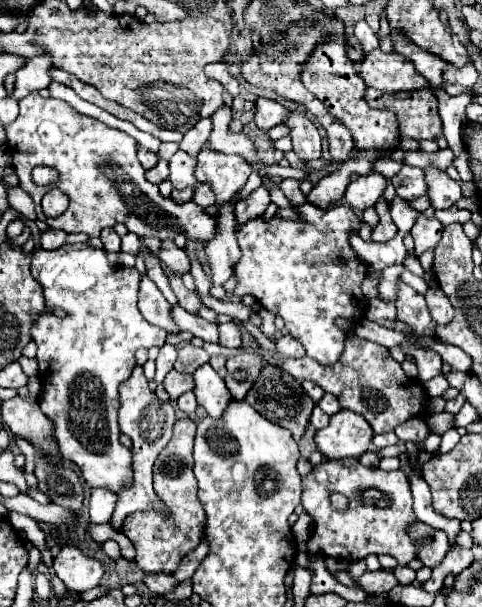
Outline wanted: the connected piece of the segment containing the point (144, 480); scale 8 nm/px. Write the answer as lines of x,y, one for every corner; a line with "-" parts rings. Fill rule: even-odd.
136,366
134,372
130,374
130,378
126,382
120,384
120,414
118,414
118,424
122,434
128,434
132,438
132,454
134,454
134,482
130,488
124,488
118,494
118,502
116,502
116,510
112,514
110,523
114,529
120,529
122,520
140,510
158,510
164,516
166,514
166,506
162,504
162,500
158,500
154,488
152,488
152,466
160,454
160,450
168,444
168,440
172,438
172,426
176,422
174,416
174,404
172,402
160,402
156,398
154,392
150,392
148,388
148,380
142,374
142,368

